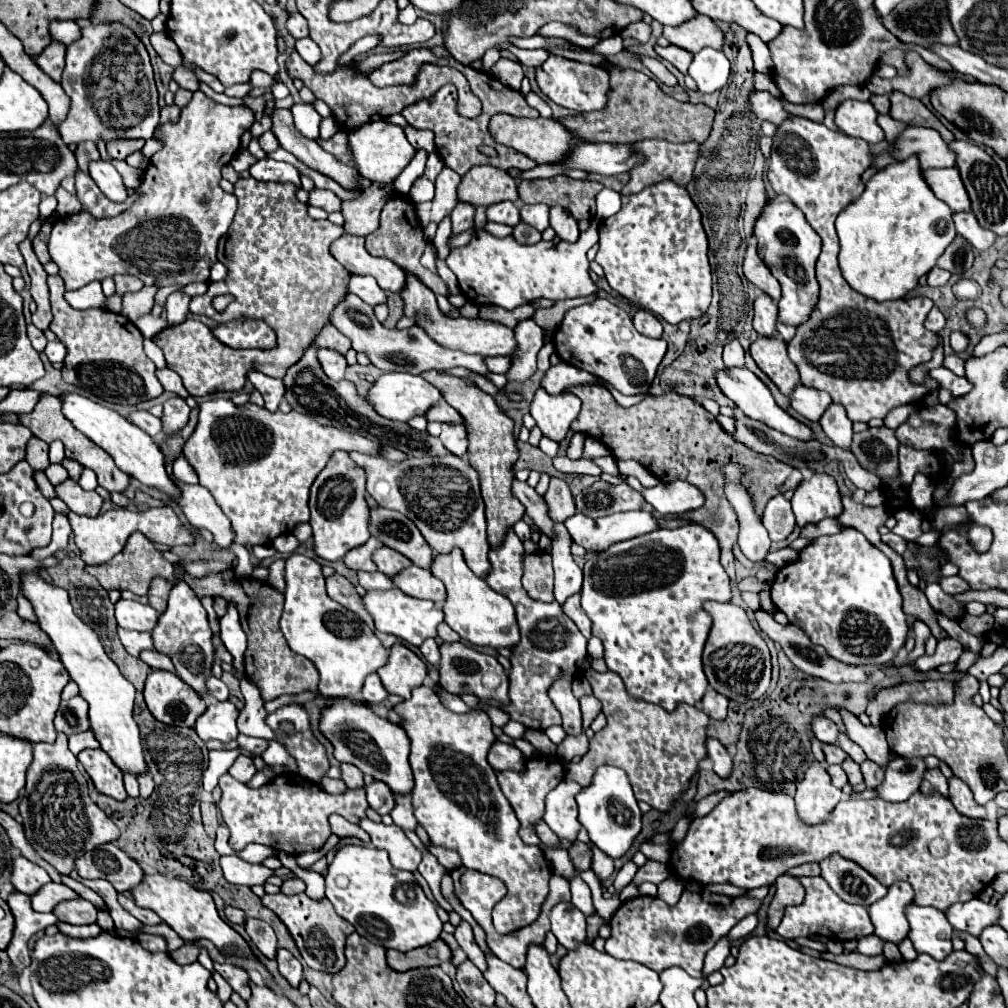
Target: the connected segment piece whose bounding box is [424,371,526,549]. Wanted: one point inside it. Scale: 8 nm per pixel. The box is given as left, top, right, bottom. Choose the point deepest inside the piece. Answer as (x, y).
(493, 451)

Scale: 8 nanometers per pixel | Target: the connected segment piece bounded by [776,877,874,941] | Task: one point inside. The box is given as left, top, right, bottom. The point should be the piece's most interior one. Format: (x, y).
(823, 913)

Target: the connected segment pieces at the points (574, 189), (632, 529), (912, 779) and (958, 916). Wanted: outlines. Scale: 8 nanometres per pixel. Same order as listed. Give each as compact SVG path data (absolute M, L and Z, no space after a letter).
M568 177L554 179L532 179L520 181L518 195L522 203L544 203L548 207L560 205L574 219L592 219L596 213L596 195L604 189L602 183L576 181Z
M628 511L606 515L600 519L590 519L576 513L564 523L574 543L582 545L586 551L604 551L612 543L628 541L632 537L650 533L656 529L656 519L646 511Z
M896 757L886 767L884 783L876 789L876 793L884 801L908 801L922 783L922 775L926 771L926 763L922 757Z
M978 897L968 901L968 903L956 903L948 909L946 913L950 925L958 931L966 931L970 935L980 937L980 933L998 923L1000 917L1000 909L992 903L984 903Z

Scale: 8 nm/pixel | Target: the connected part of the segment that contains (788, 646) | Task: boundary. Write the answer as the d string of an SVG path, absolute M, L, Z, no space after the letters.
M756 611L756 621L758 621L758 625L760 625L760 629L776 643L780 643L782 645L782 651L788 655L788 659L798 667L798 669L802 669L804 673L808 673L808 675L812 675L812 677L820 677L820 679L826 679L826 681L830 681L830 683L848 683L848 681L856 681L856 683L860 683L860 681L866 681L872 673L874 673L874 669L870 669L870 667L856 667L856 665L848 665L848 663L840 663L838 659L832 659L826 651L824 651L824 647L820 647L820 645L814 645L810 639L808 639L808 635L800 629L800 627L796 627L796 625L778 625L774 619L772 619L772 615L768 615L768 613L764 613L764 611Z

